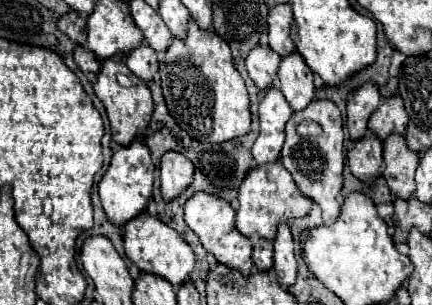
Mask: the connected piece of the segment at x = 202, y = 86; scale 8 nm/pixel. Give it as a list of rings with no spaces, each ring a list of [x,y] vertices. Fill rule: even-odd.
[[[194,18],[188,22],[186,38],[172,38],[172,46],[164,52],[160,60],[160,84],[166,98],[166,106],[176,120],[176,124],[186,130],[192,138],[200,142],[224,142],[230,138],[244,136],[250,130],[250,104],[248,92],[242,76],[232,64],[232,52],[228,42],[224,42],[214,30],[202,30]]]

